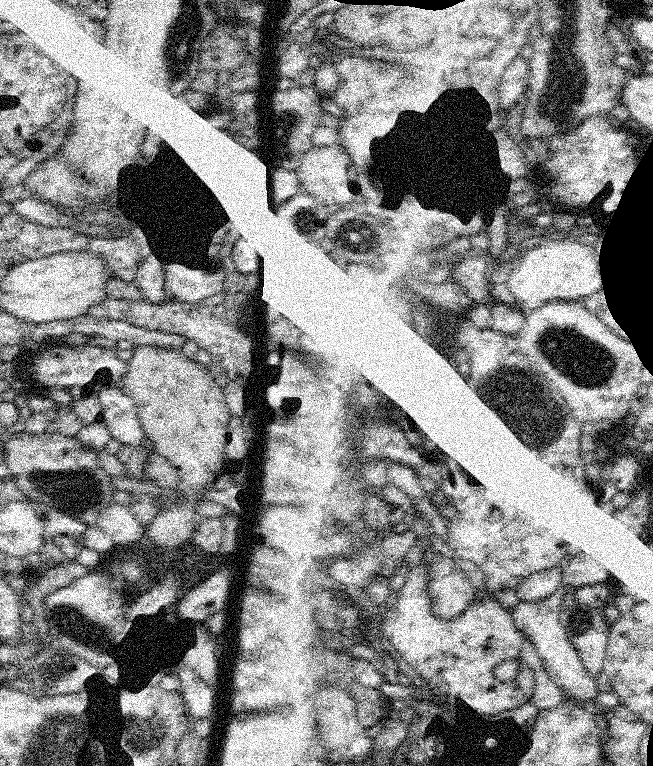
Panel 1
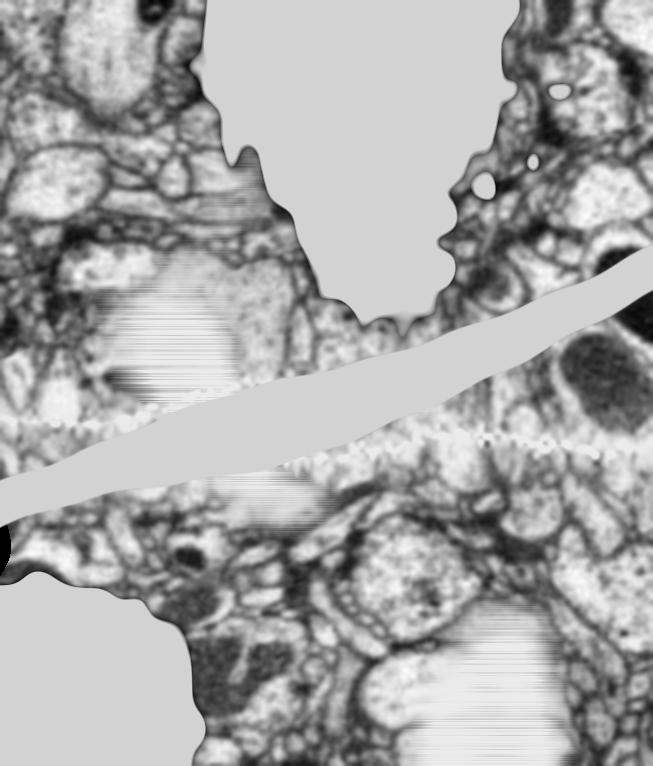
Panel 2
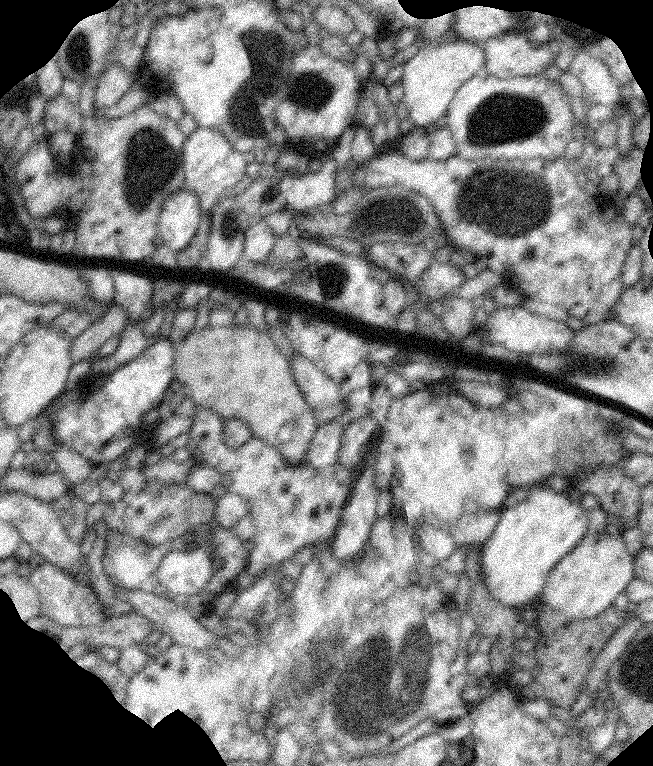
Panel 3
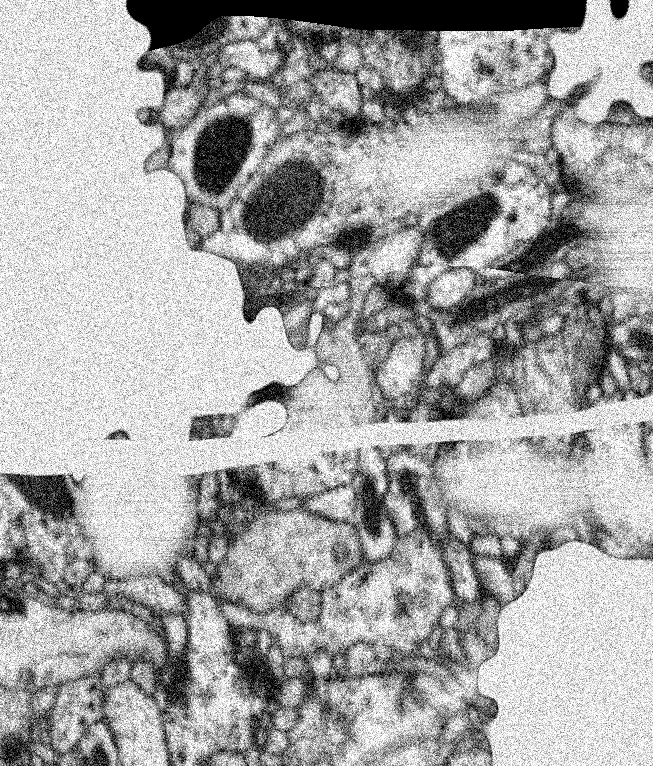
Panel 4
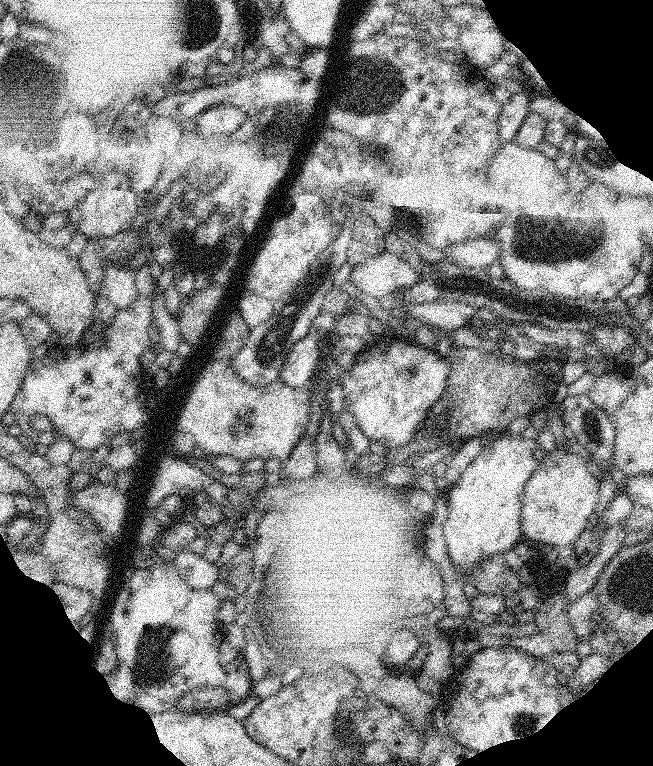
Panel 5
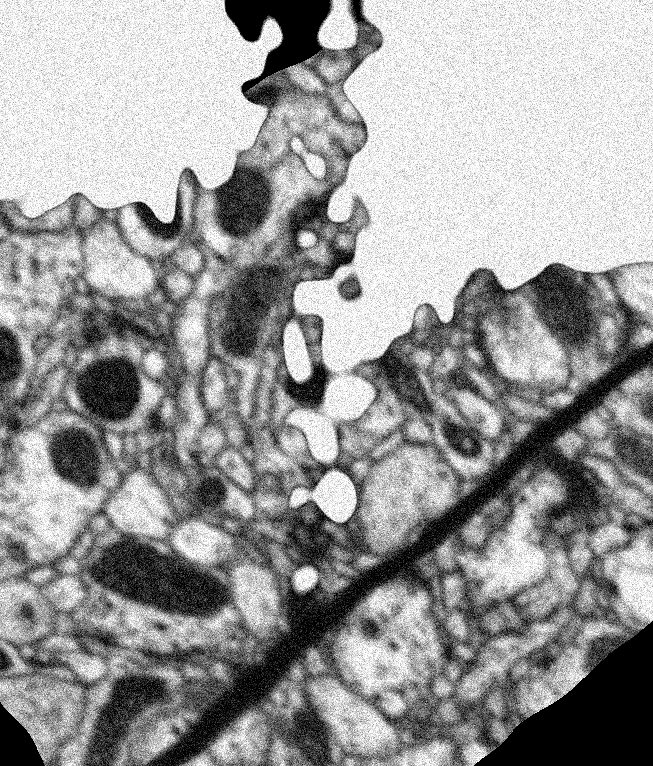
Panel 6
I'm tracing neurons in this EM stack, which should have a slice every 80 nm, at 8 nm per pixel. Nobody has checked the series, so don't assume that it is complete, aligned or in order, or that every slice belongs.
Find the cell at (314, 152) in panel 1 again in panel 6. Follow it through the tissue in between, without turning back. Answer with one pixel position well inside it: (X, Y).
(142, 507)

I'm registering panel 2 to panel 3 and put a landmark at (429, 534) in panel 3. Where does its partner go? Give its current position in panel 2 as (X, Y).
(327, 627)

